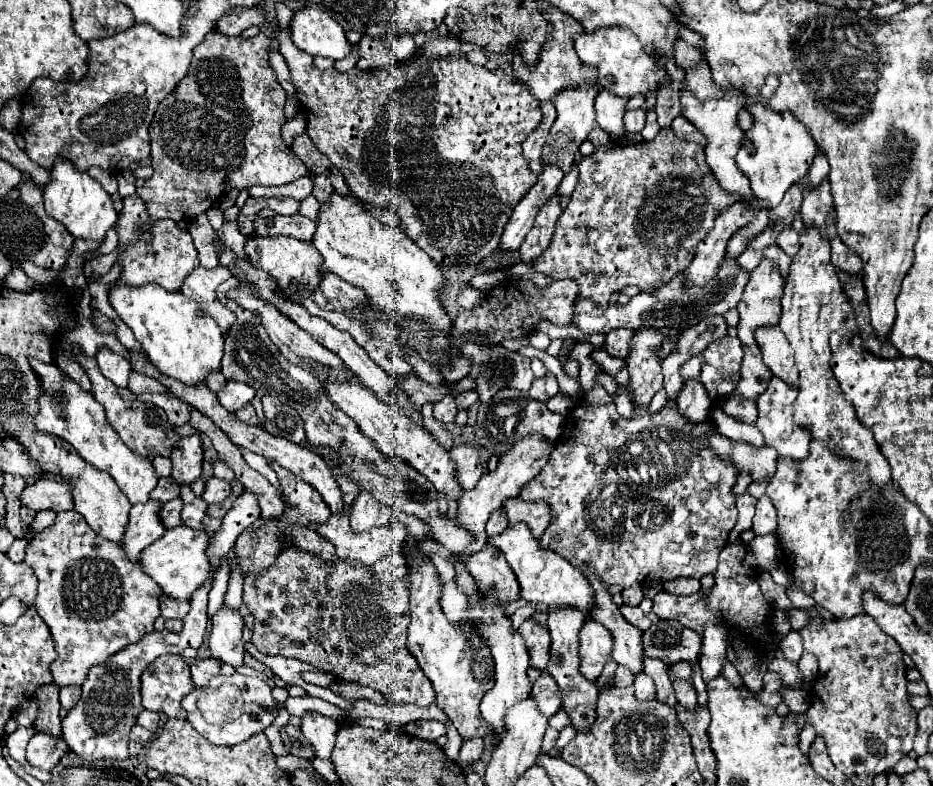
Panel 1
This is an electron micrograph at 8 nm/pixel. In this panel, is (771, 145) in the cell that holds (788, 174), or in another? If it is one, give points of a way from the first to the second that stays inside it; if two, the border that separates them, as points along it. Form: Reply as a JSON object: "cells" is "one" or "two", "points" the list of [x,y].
{"cells":"one","points":[[782,159]]}

